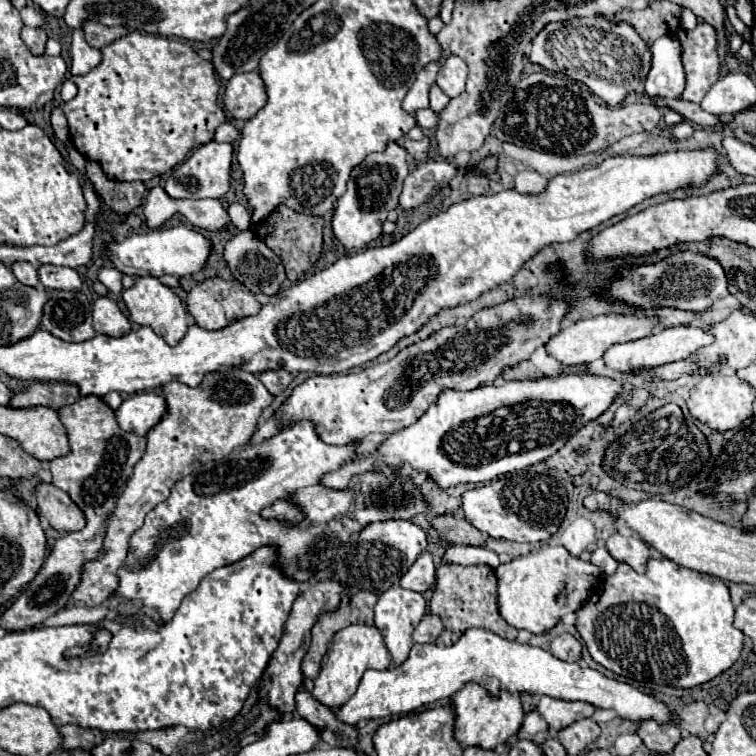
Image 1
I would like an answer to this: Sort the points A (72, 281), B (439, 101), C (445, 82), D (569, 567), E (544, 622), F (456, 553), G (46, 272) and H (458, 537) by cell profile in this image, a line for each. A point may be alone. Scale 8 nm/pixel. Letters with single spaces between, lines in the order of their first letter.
A G
B
C
D E
F
H

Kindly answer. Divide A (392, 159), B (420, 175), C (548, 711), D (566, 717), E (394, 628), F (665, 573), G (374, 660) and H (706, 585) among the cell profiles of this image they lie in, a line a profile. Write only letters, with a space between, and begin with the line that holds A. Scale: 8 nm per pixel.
A
B
C D
E
F H
G

